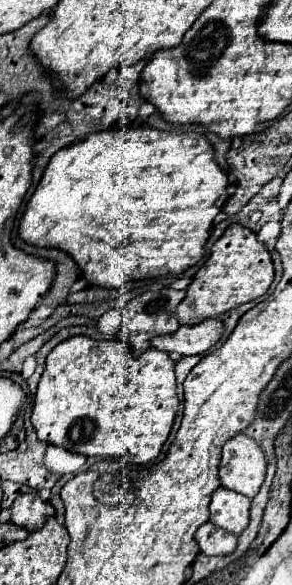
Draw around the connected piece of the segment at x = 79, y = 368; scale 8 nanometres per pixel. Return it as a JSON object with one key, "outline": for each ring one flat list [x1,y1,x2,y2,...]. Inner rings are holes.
{"outline":[[75,335,61,341,47,355,45,371,35,393,31,421,37,437,45,443,65,447,67,451,81,453,85,457,121,457,137,465,149,463,159,455,163,443,167,441,179,405,173,365,175,361,169,353,153,347,143,355,133,357,131,349,119,339,97,341,87,335]]}

